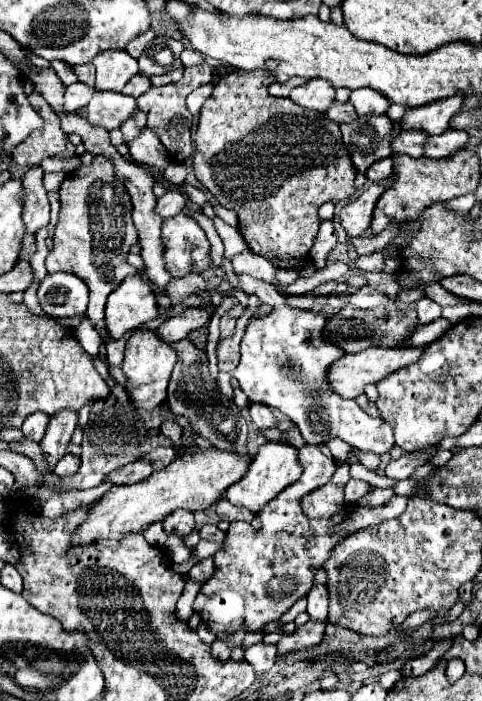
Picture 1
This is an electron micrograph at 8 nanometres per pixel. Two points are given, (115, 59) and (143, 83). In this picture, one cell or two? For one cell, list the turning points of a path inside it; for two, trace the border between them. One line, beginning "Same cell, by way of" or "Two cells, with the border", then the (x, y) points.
Two cells, with the border (122, 92), (124, 86), (130, 81), (130, 78), (135, 77), (135, 75), (139, 73)

